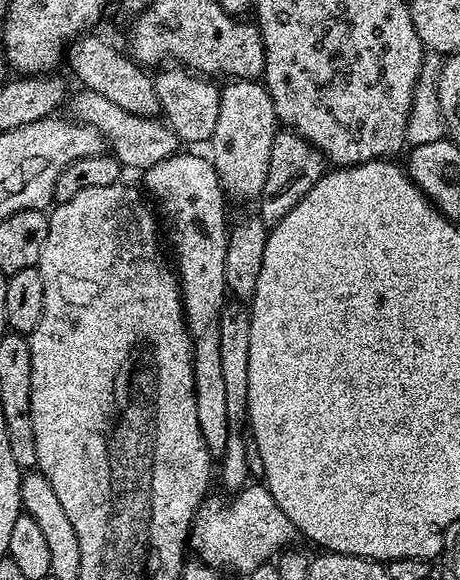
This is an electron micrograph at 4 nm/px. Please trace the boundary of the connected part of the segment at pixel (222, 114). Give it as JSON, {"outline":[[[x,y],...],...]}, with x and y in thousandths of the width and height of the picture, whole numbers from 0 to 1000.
{"outline":[[[511,136],[480,147],[476,169],[478,190],[470,217],[452,243],[454,274],[478,307],[485,333],[502,347],[559,347],[574,326],[574,314],[580,312],[596,233],[609,224],[609,209],[591,183],[591,169],[576,143]]]}

